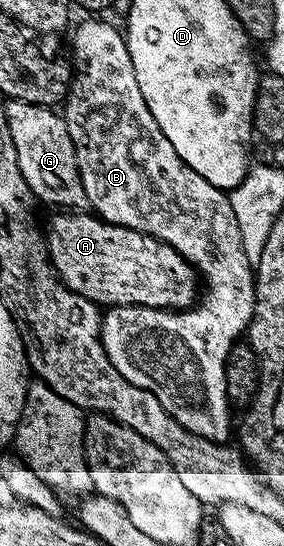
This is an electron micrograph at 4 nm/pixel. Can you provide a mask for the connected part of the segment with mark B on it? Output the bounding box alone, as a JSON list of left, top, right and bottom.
[64,21,256,443]

